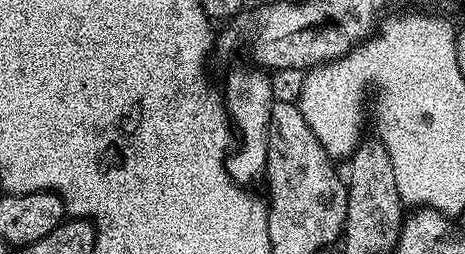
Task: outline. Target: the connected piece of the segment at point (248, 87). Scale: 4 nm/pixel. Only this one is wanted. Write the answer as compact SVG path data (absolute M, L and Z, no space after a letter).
M259 66L243 68L240 72L231 72L227 76L225 103L227 115L231 118L231 127L237 137L237 143L230 149L227 157L227 172L240 186L251 186L254 180L262 181L267 171L267 135L269 118L277 99L271 80Z

